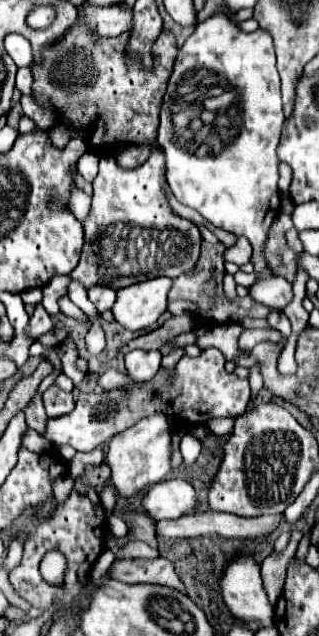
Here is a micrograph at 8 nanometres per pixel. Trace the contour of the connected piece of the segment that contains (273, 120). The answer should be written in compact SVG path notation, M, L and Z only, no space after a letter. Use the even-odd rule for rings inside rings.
M211 16L211 18L207 18L207 20L205 20L205 22L199 22L199 24L197 24L197 28L195 28L195 32L193 32L193 34L191 34L191 36L189 36L189 38L187 38L187 42L185 42L185 44L183 44L183 48L181 48L181 50L179 50L179 56L177 56L177 60L175 60L175 66L173 66L173 74L171 74L171 78L169 78L169 84L167 84L167 92L165 92L165 98L163 98L163 108L161 108L161 124L159 124L159 136L157 136L157 142L159 142L159 146L161 146L161 150L163 150L163 152L165 152L165 156L167 156L167 182L169 182L169 188L171 188L171 192L173 192L173 194L175 194L175 198L177 198L177 200L179 200L179 202L181 202L181 204L185 204L185 206L189 206L189 208L195 208L195 210L197 210L197 212L199 212L199 214L201 214L201 216L203 216L203 218L205 218L205 220L209 220L209 222L211 222L211 224L213 224L213 226L217 226L217 228L223 228L223 230L227 230L227 232L233 232L233 234L235 234L235 236L245 236L245 238L247 238L247 240L249 240L249 242L251 242L251 246L253 246L253 256L251 256L251 264L253 264L253 266L255 266L255 274L263 274L263 270L267 270L267 260L265 260L265 252L263 252L263 250L265 250L265 242L267 242L267 230L269 230L269 226L271 226L271 224L273 224L273 220L275 220L275 216L277 216L277 214L279 214L279 204L281 204L281 202L279 202L279 188L277 188L277 178L279 178L279 172L277 172L277 164L279 164L279 158L277 158L277 152L275 152L275 150L277 150L277 144L279 144L279 136L281 136L281 128L283 128L283 122L285 122L285 116L283 116L283 106L281 106L281 90L279 90L279 72L277 72L277 68L275 68L275 50L273 50L273 40L271 40L271 36L269 36L269 34L267 34L267 32L265 32L265 34L263 34L263 30L255 30L255 32L249 32L249 34L247 34L247 32L241 32L241 30L239 30L239 28L237 28L237 26L235 26L235 24L233 24L233 22L231 22L231 20L229 20L229 18L219 18L219 16ZM223 92L231 92L231 94L233 94L233 102L231 102L231 104L229 104L229 106L223 106L223 108L221 108L221 110L217 110L217 112L209 112L209 110L205 110L205 106L203 106L203 102L205 102L205 100L207 100L207 98L213 98L213 96L221 96L221 94L223 94ZM197 124L199 124L199 126L207 126L207 134L183 134L183 132L185 132L185 130L191 130L191 132L193 132L193 130L195 130L195 132L197 132L197 130L201 130L201 128L197 128Z

